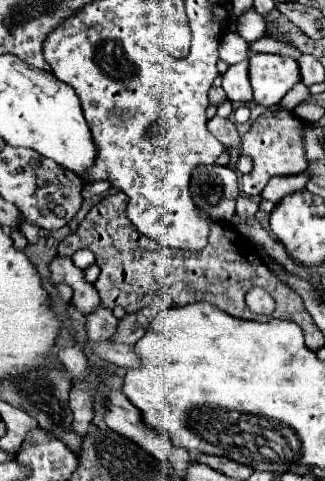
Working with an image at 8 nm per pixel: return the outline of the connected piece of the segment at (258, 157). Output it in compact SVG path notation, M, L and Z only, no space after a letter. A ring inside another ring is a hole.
M284 107L278 109L266 109L252 125L250 131L244 135L238 135L236 125L230 119L224 117L212 117L208 121L208 129L214 137L218 137L226 149L240 147L242 155L248 155L254 161L254 169L242 177L242 189L246 195L256 197L262 193L266 183L274 175L298 175L306 171L306 157L302 147L302 127L304 121L298 119L292 111L286 111Z

